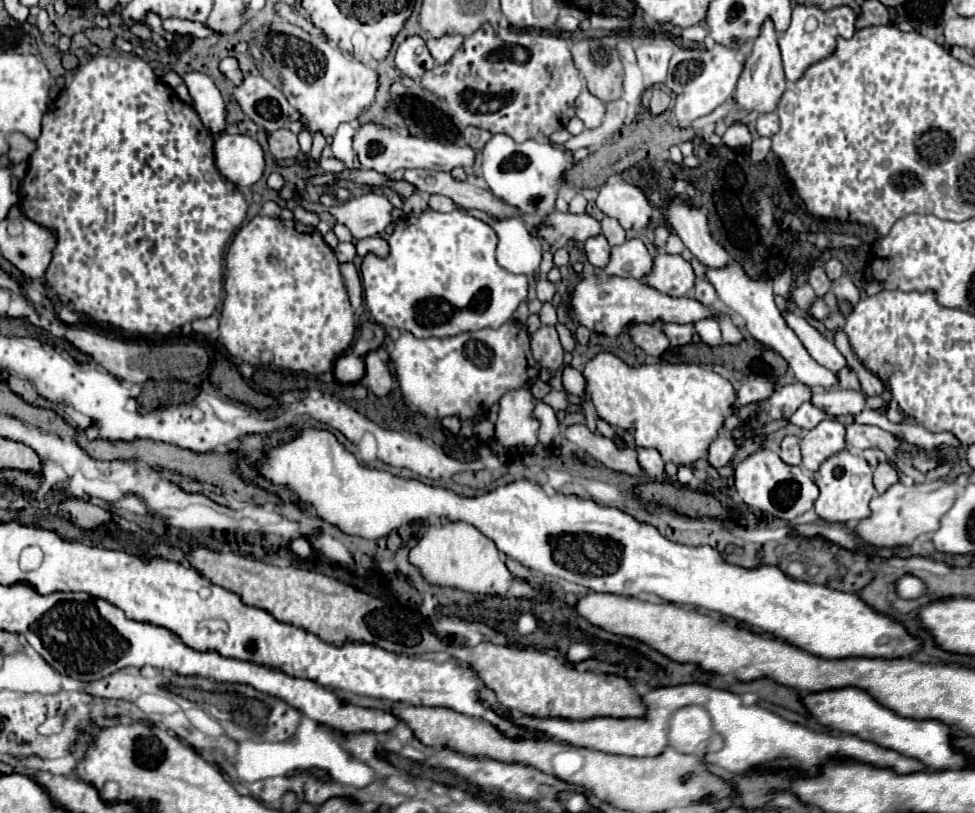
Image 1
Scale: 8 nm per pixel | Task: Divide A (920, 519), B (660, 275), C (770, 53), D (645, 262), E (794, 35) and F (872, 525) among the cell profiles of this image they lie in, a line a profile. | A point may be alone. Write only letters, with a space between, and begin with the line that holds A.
A F
B
C
D
E

